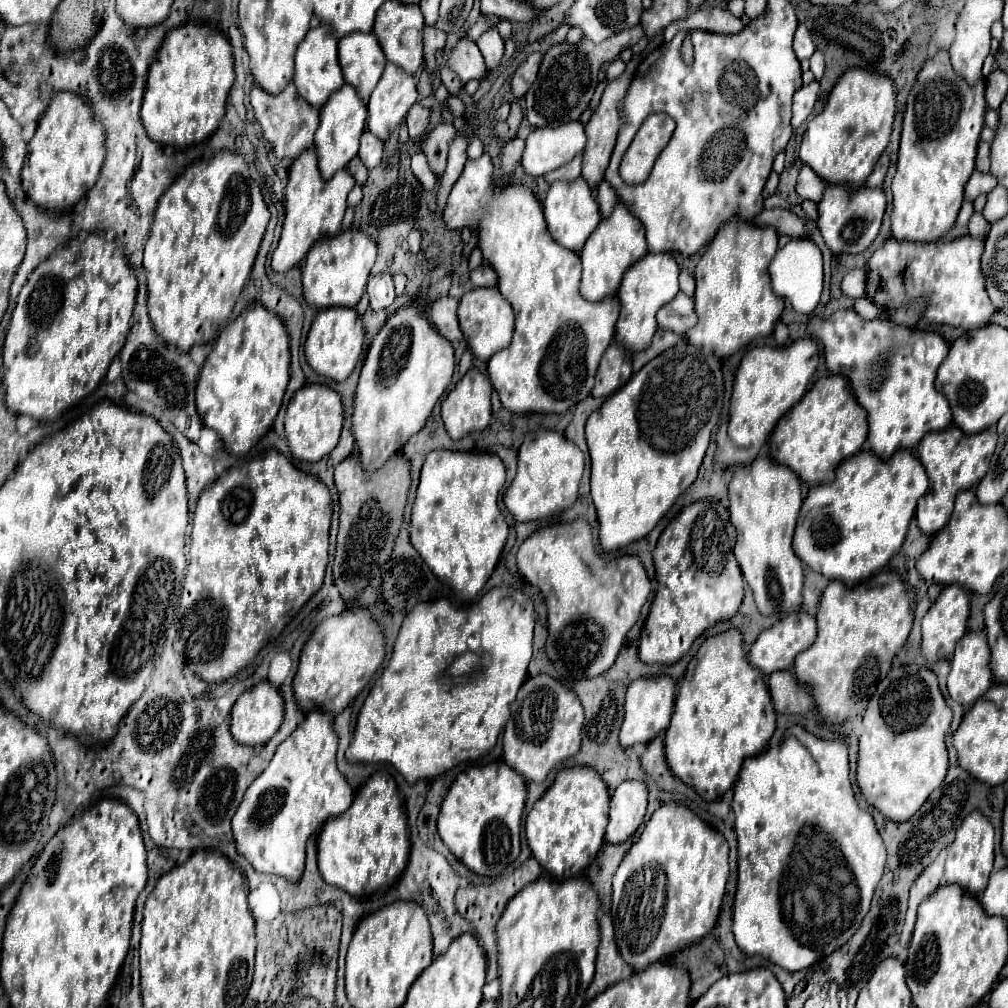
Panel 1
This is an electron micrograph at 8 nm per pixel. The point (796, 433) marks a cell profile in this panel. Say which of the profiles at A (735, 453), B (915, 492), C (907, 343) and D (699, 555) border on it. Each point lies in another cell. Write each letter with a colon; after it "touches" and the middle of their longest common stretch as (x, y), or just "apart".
A: touches (787, 412)
B: touches (835, 467)
C: touches (856, 399)
D: apart

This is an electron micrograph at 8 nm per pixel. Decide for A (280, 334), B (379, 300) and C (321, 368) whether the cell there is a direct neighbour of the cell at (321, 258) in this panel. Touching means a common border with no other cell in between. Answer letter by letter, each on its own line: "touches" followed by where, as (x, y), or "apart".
A: apart
B: touches (366, 283)
C: touches (337, 306)

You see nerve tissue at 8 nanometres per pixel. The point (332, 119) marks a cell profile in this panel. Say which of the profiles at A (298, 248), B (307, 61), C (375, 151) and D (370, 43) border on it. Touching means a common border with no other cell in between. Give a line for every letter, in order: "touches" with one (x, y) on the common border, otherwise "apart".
A: touches (318, 167)
B: touches (332, 94)
C: touches (359, 142)
D: touches (356, 91)

